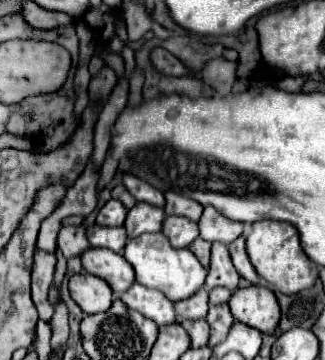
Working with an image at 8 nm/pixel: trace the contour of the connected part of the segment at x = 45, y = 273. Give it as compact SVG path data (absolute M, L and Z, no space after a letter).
M36 249L32 265L32 301L40 313L40 319L44 321L50 321L54 315L54 309L48 303L48 287L54 279L54 267L56 267L54 253Z

